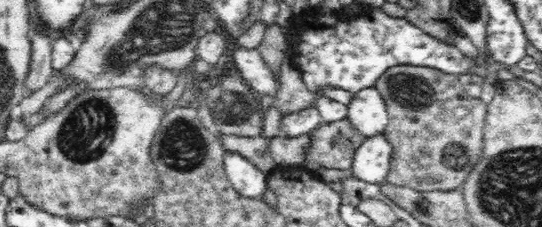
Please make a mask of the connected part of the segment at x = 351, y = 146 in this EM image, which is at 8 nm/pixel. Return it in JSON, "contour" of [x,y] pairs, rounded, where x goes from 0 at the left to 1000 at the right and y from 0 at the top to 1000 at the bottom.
{"contour":[[[638,515],[624,533],[611,533],[600,551],[587,546],[583,568],[572,586],[576,612],[572,617],[572,656],[565,674],[563,731],[572,736],[574,749],[583,749],[587,736],[600,736],[601,744],[648,744],[653,683],[661,665],[661,648],[670,626],[670,595],[661,586]]]}

